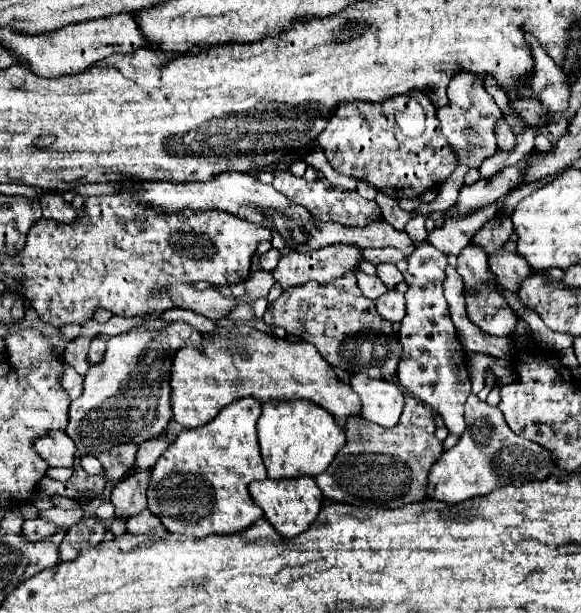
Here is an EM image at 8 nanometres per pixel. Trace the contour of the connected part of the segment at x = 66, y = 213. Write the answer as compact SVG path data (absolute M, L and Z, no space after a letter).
M47 193L43 203L41 203L41 209L43 209L45 219L53 219L53 221L59 221L59 223L71 223L73 217L77 215L73 205L63 201L63 197L57 195L57 193Z

